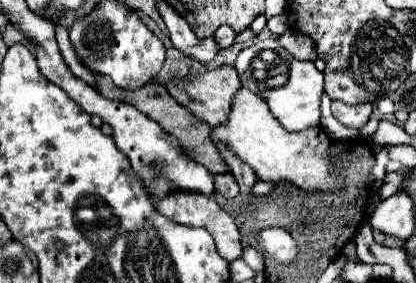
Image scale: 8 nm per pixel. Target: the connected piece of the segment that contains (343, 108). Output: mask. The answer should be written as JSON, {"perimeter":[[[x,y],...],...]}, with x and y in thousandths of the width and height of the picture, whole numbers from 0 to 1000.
{"perimeter":[[[800,357],[800,364],[796,364],[796,399],[800,399],[800,413],[805,413],[810,428],[820,428],[825,442],[868,456],[868,449],[882,435],[887,406],[897,399],[897,378],[892,378],[892,364],[829,371],[829,364],[820,364],[820,357]]]}

